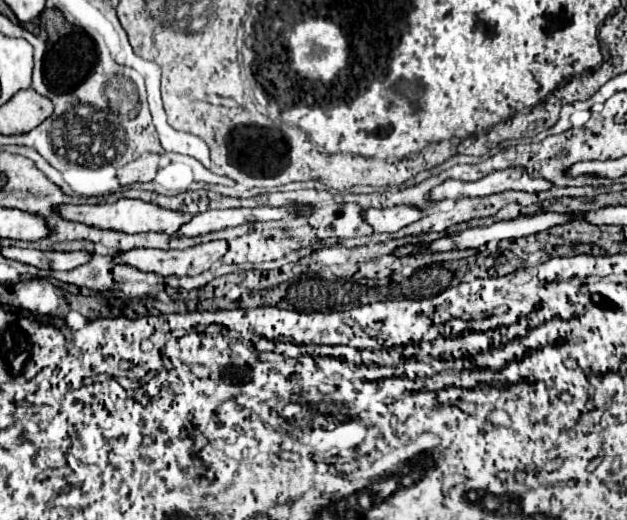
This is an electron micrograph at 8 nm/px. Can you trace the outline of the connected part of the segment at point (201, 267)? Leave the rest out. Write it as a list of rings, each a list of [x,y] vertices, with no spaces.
[[[214,240],[206,244],[196,244],[186,250],[128,250],[116,256],[118,264],[130,264],[144,272],[156,272],[162,276],[196,276],[208,270],[212,264],[220,262],[228,252],[226,240]]]

